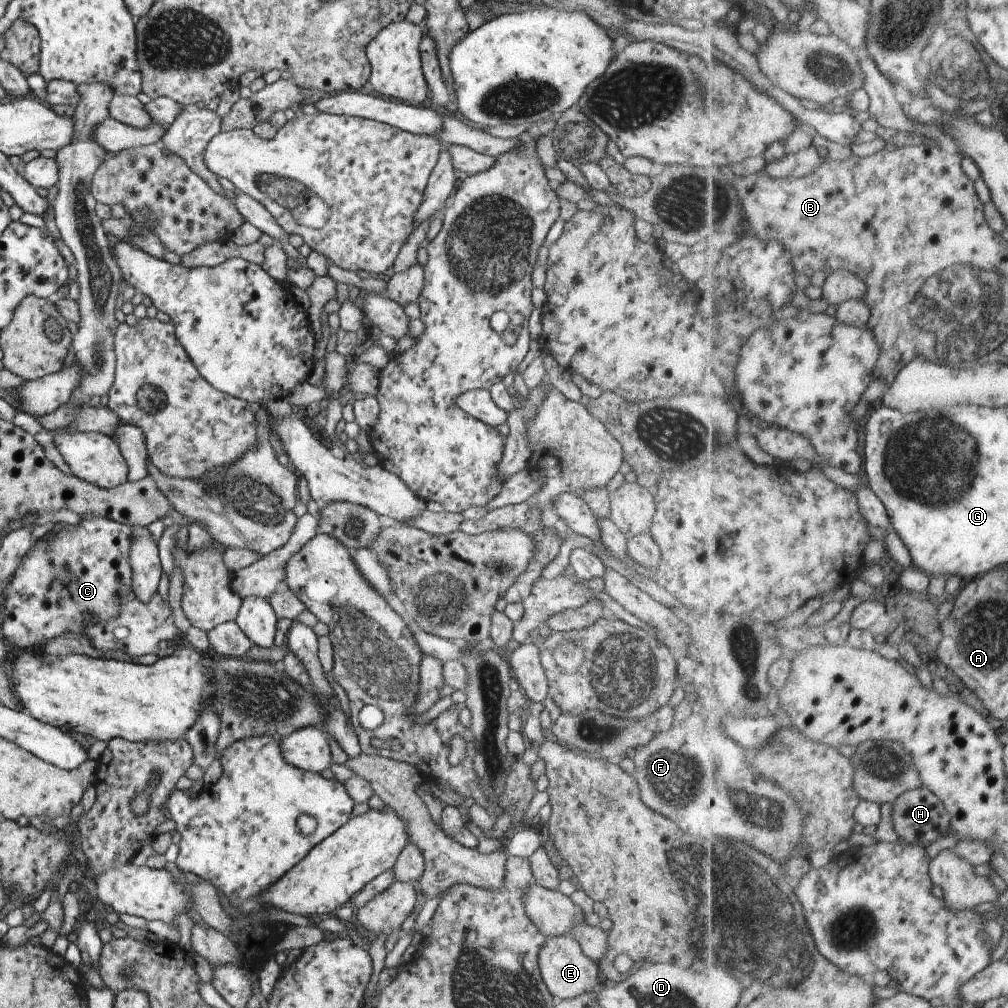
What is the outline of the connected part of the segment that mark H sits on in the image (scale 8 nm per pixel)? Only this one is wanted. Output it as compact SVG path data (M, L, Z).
M924 786L919 790L910 790L899 796L893 804L895 830L903 841L927 847L939 837L951 833L952 816L945 803L931 789Z

